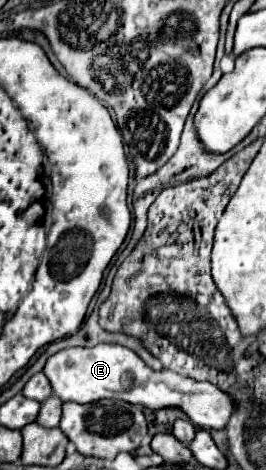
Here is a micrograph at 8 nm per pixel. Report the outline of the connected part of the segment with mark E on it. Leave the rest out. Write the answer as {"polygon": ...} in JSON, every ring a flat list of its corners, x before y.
{"polygon":[[122,345,62,349,48,357,44,375,50,379,52,391,62,401,92,403,98,399,122,399,150,409,180,407,188,415,188,419,202,429,224,429,236,407,234,397,222,393,222,389,218,389,216,385,182,377,174,371,152,371,134,351]]}

